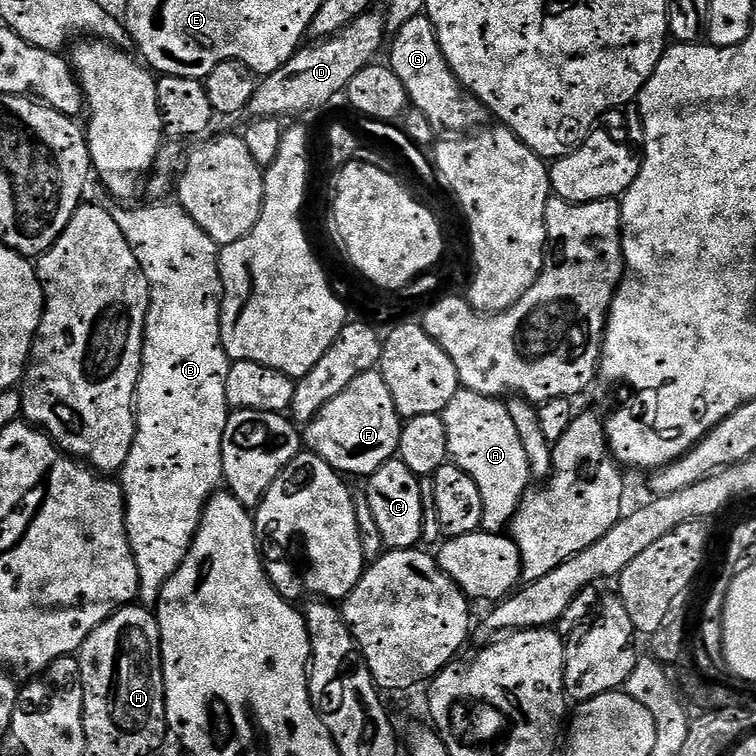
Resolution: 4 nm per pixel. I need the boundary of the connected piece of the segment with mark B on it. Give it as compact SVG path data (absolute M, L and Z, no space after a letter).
M94 167L86 174L81 203L107 210L142 266L150 290L148 321L144 327L144 357L136 387L134 446L130 446L130 458L126 458L118 473L118 483L124 489L126 530L138 566L138 600L141 605L152 606L159 598L162 586L166 586L178 566L182 566L200 529L204 505L224 479L222 434L230 411L226 402L226 374L230 361L220 337L220 246L179 203L158 202L156 206L134 209L134 206L125 206L113 199Z

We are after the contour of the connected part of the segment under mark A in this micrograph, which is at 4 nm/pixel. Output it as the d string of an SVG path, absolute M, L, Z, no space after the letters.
M461 390L450 398L443 410L448 454L451 463L457 464L470 478L474 478L474 486L478 486L478 494L482 494L482 522L480 528L486 532L503 533L512 523L512 516L518 510L524 493L529 491L532 471L526 462L526 450L522 450L522 441L518 439L518 430L510 419L507 403L494 396L483 396L477 392Z

